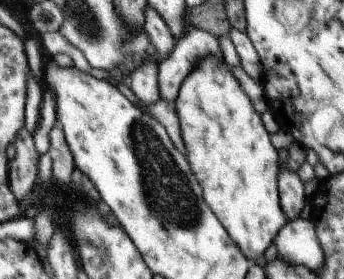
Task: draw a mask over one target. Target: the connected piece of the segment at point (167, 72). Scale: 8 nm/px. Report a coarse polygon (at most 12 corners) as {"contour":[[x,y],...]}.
{"contour":[[188,28],[158,64],[161,99],[207,55],[223,59],[218,37]]}

